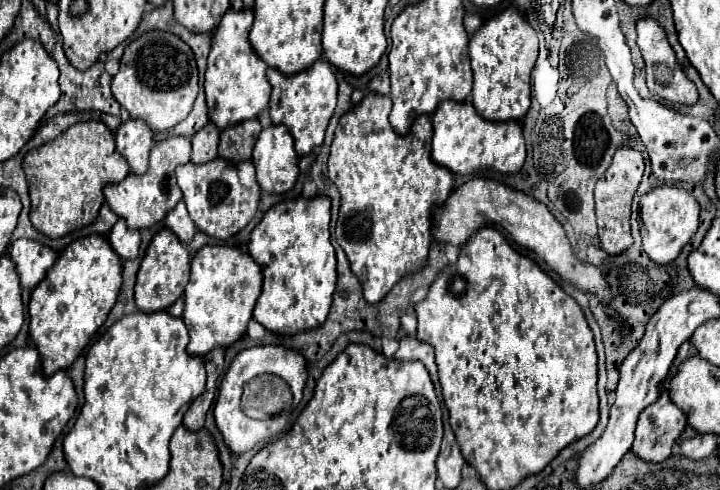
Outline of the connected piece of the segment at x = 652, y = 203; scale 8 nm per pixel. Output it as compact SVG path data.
M659 186L653 192L641 198L641 214L639 214L643 250L655 264L671 264L683 250L685 244L693 238L699 226L699 204L695 198L675 186Z

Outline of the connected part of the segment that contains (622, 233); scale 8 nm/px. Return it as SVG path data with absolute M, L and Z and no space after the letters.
M619 148L613 156L611 166L607 168L607 172L597 180L595 186L595 204L597 204L597 226L599 226L599 240L601 240L601 248L609 254L609 256L617 256L625 250L631 248L633 238L631 238L631 226L629 226L629 218L631 218L631 202L633 196L641 184L643 178L643 156L633 150L633 148Z

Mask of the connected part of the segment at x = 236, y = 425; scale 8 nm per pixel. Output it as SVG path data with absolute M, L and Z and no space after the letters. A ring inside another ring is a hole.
M253 346L253 348L241 350L235 356L235 360L231 362L227 374L221 380L217 404L215 404L215 410L213 410L217 428L221 430L223 440L231 448L233 454L243 454L243 452L251 450L255 444L259 444L263 440L269 440L271 436L275 436L277 432L281 432L285 428L285 422L287 422L283 418L285 412L281 412L277 416L267 416L265 420L255 420L255 418L249 418L245 412L241 412L241 394L243 394L245 384L251 382L253 376L265 374L265 372L269 372L273 376L279 376L279 378L283 378L289 384L291 394L293 394L291 408L295 408L301 402L303 386L305 386L305 380L307 380L307 360L305 360L305 356L299 350L285 348L285 346Z

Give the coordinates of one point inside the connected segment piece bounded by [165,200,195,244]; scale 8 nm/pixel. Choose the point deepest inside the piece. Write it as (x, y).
(178, 220)

